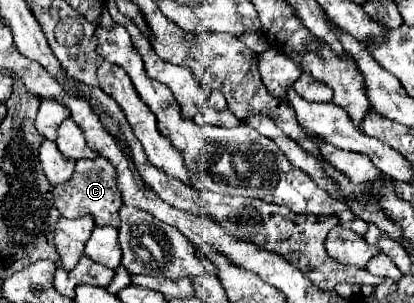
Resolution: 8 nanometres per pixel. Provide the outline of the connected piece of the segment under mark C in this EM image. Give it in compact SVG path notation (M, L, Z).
M100 155L94 159L76 161L72 179L54 189L54 201L62 217L72 219L72 217L82 217L82 215L92 215L96 225L120 227L118 209L122 207L122 195L120 195L120 189L116 187L116 169L108 159Z

